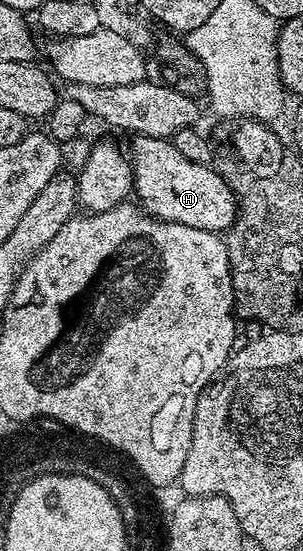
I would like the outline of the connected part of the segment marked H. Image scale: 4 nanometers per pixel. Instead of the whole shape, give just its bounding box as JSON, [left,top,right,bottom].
[128,137,238,234]

